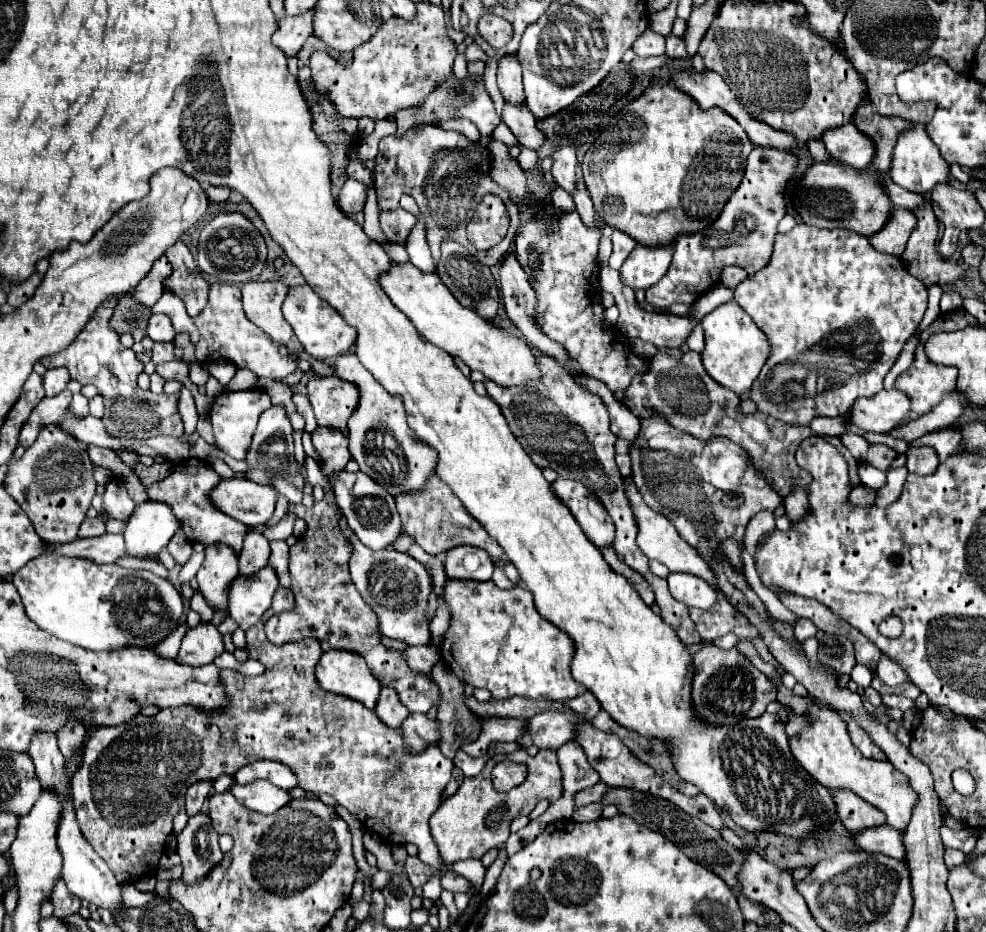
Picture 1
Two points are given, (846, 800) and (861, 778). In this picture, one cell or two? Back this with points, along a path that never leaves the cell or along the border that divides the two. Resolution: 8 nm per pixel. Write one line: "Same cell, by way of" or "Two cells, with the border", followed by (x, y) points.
Two cells, with the border (828, 788), (852, 791), (852, 793), (861, 797), (866, 803), (873, 805), (878, 811), (881, 811), (885, 817), (885, 824)

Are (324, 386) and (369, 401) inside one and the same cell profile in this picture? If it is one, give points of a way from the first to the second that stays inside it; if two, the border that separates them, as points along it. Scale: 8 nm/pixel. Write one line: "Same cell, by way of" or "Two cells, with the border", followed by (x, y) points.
Two cells, with the border (337, 376), (355, 383), (360, 392), (359, 405), (356, 407), (355, 413), (352, 413), (347, 424), (347, 436)

